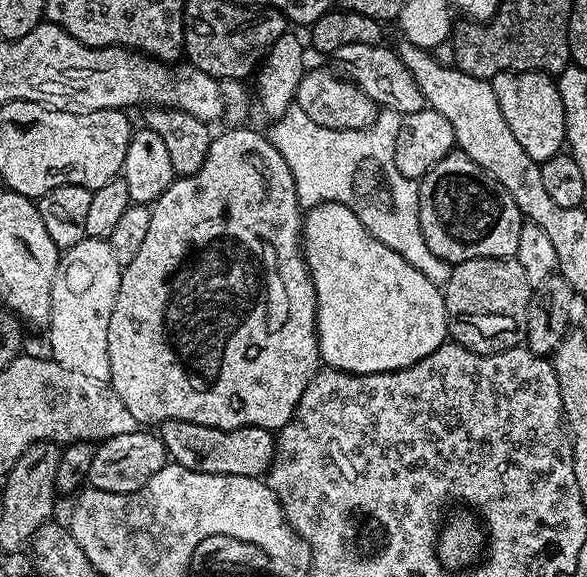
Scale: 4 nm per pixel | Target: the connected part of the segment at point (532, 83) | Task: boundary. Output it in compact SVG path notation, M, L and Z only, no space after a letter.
M506 71L489 80L493 93L497 93L501 114L509 124L513 137L535 163L549 161L560 154L566 144L565 108L558 92L558 85L546 71Z

